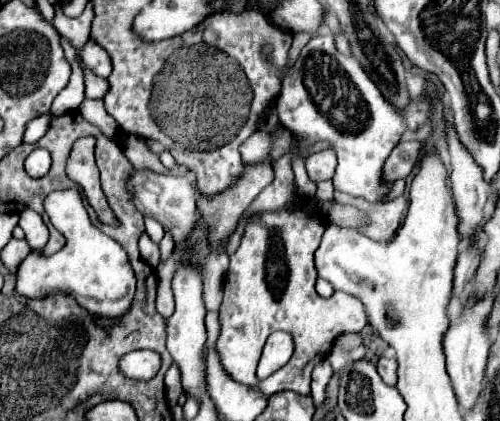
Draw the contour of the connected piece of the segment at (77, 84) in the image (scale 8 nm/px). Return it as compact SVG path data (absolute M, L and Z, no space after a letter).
M63 40L63 48L65 48L65 58L71 62L71 68L73 68L73 74L71 74L71 80L67 84L65 90L61 90L57 94L57 98L53 100L53 106L51 106L51 114L53 116L61 116L65 112L73 112L81 106L83 102L83 80L81 80L81 68L77 68L77 64L73 62L73 48L69 48L69 44L65 44Z

